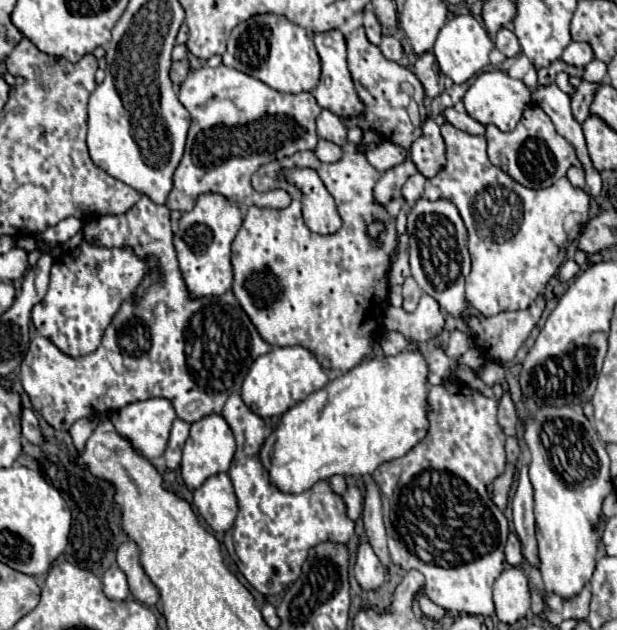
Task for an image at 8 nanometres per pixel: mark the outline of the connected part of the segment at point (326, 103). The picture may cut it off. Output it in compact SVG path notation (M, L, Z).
M331 29L325 33L315 33L313 37L315 49L319 53L321 59L321 81L317 85L317 89L313 91L313 97L317 99L319 107L331 111L333 115L345 119L345 117L355 117L363 113L363 103L359 101L353 81L351 81L351 73L347 69L347 49L345 49L345 37L339 29Z

